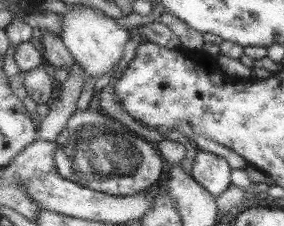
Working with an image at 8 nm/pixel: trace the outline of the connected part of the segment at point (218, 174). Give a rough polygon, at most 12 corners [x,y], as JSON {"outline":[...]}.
{"outline":[[201,150],[192,176],[218,197],[234,185],[226,158]]}

